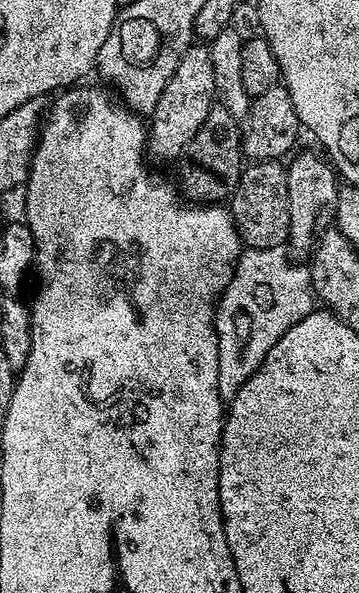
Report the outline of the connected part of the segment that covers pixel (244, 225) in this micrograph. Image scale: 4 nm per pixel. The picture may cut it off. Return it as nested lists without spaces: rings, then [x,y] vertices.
[[[277,160],[248,163],[230,197],[229,211],[247,248],[278,248],[286,245],[289,234],[289,186],[286,167]]]

